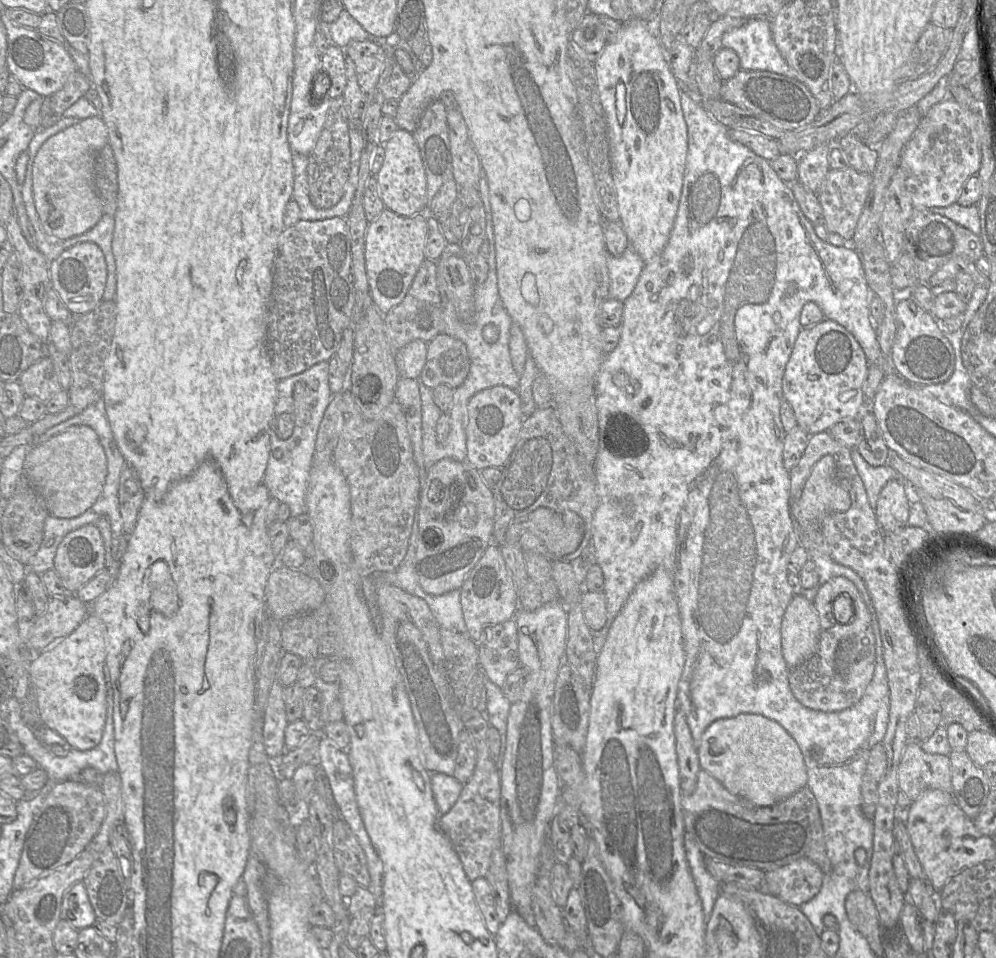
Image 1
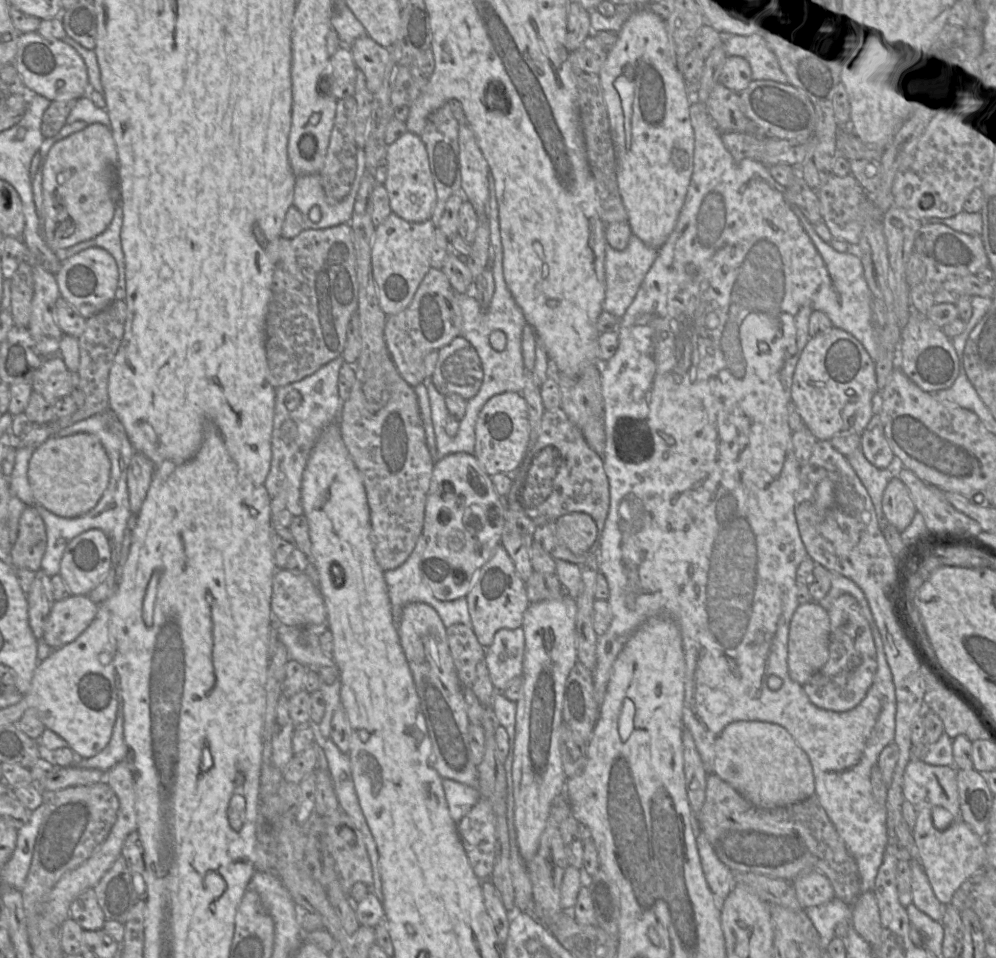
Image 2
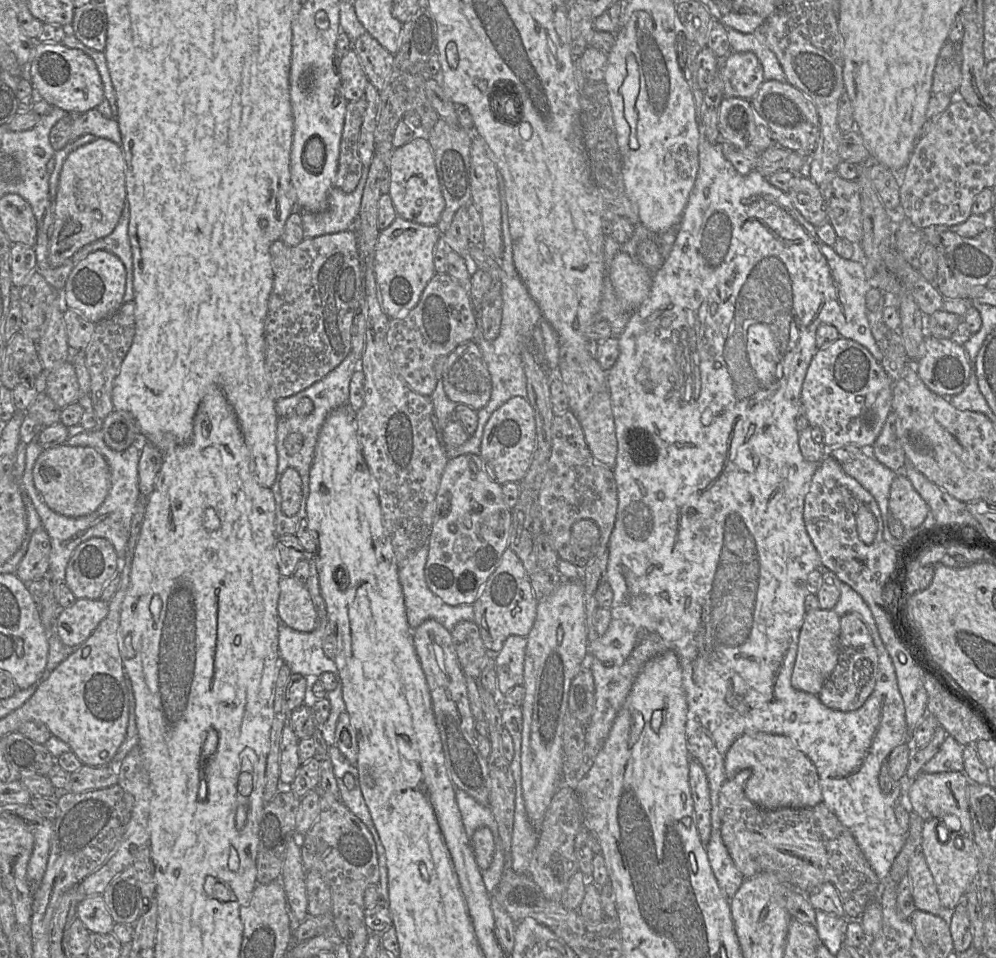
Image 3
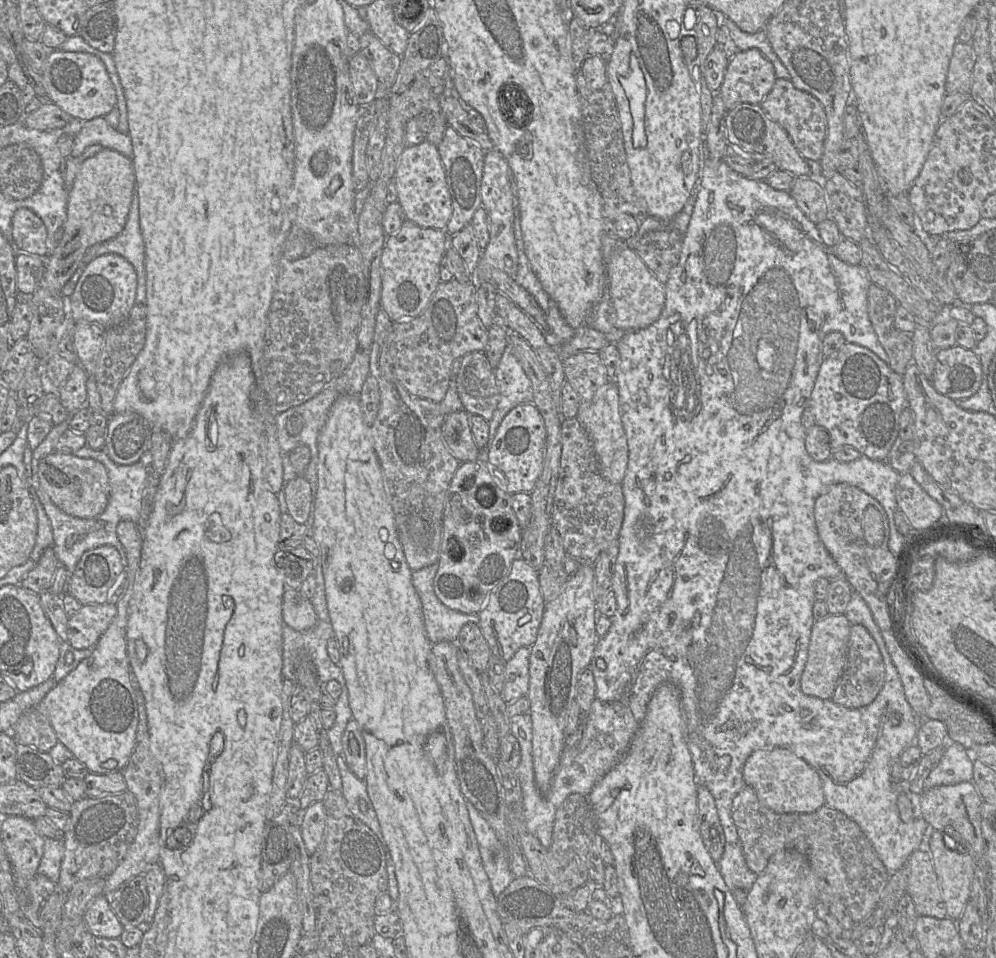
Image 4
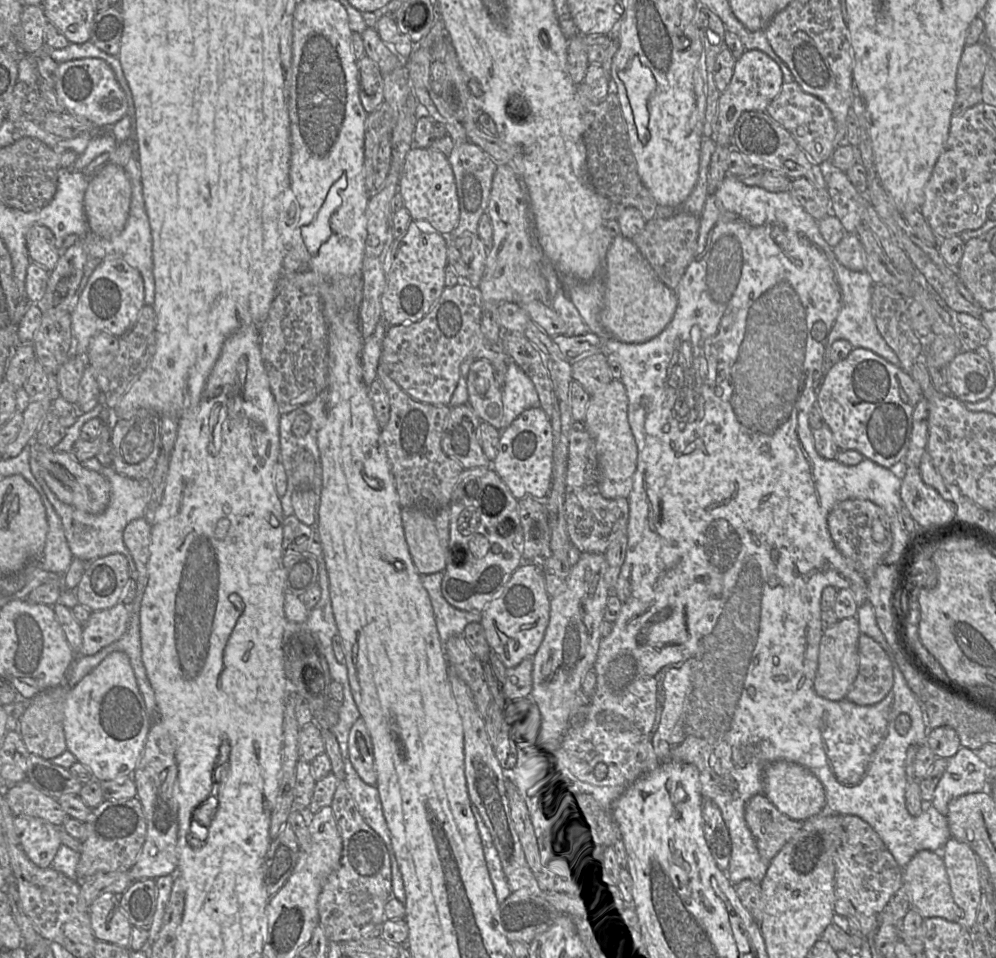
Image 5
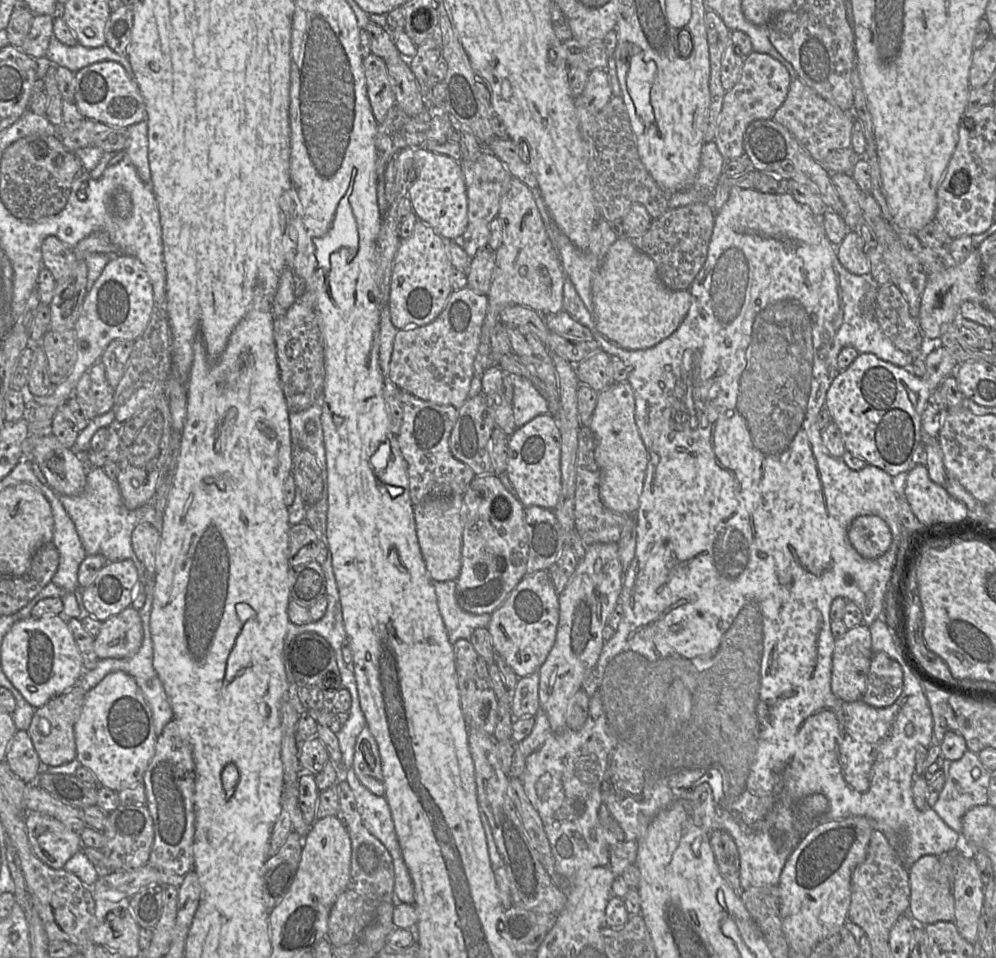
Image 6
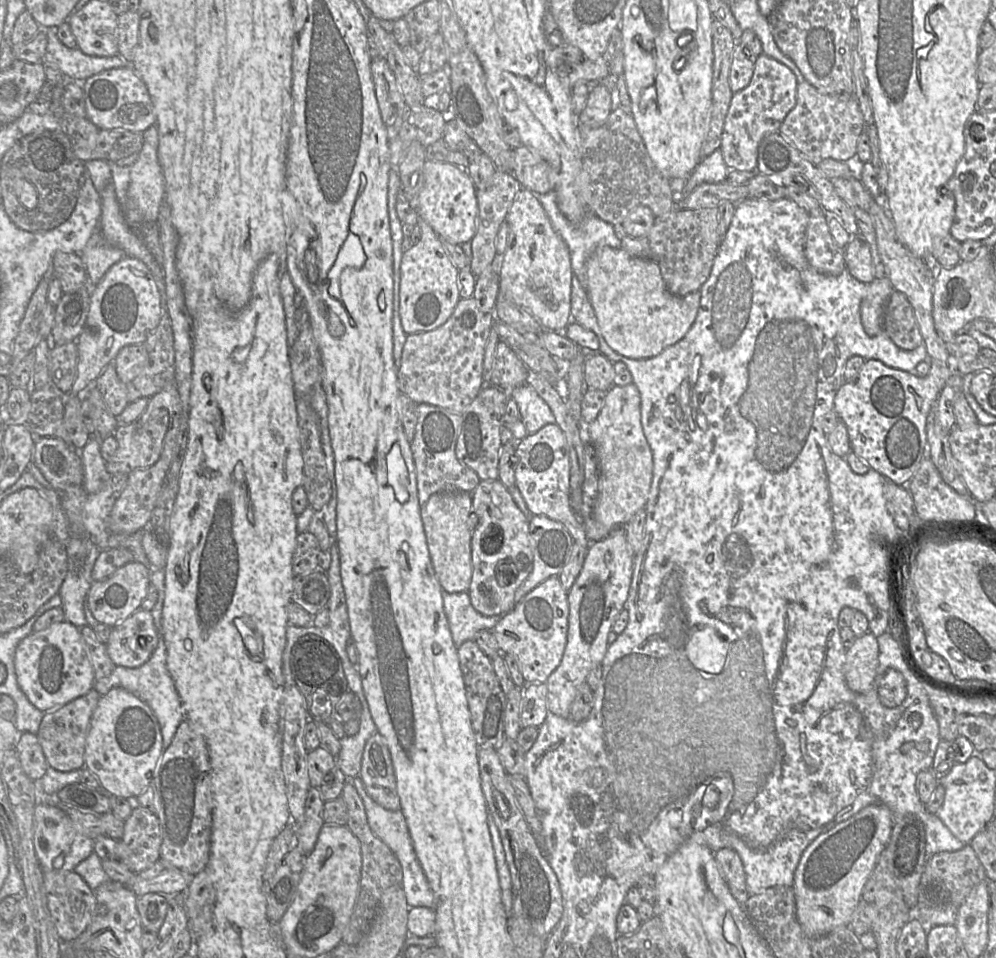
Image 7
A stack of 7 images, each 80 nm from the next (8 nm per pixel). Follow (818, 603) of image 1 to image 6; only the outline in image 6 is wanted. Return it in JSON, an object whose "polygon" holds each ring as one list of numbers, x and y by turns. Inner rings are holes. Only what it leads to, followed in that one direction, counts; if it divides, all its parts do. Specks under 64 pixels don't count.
{"polygon":[[874,653,867,676,867,688,861,700,876,708,889,707,901,696,903,682,904,676,901,666,885,653]]}

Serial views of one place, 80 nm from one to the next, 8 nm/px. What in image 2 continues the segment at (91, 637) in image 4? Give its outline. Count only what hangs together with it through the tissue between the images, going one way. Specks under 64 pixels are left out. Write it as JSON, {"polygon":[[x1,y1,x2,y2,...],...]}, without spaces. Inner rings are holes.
{"polygon":[[70,596,55,601,44,626,42,639,53,649,76,640,92,623,98,605,88,596]]}

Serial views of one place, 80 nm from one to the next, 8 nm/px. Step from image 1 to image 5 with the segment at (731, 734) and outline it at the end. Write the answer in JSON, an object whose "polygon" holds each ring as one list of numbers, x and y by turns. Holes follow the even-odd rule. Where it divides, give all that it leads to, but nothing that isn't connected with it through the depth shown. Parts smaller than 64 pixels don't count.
{"polygon":[[777,761,769,764,763,771,763,794,787,817,804,822,826,811,826,794,819,779,805,767,788,762]]}

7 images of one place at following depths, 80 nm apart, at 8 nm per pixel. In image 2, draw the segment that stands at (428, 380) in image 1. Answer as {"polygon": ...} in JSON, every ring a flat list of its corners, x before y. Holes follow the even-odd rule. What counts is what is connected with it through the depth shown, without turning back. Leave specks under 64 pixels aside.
{"polygon":[[457,337,438,351,431,382,442,395,458,394,468,401,478,394,483,376,476,350,463,337]]}

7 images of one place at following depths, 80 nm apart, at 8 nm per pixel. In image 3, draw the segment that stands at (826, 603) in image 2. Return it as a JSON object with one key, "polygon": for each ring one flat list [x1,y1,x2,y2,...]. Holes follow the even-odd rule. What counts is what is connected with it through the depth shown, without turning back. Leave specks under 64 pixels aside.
{"polygon":[[841,584,839,600,832,610,840,617,848,613,857,613,869,630,877,653,886,650,868,605,851,586]]}

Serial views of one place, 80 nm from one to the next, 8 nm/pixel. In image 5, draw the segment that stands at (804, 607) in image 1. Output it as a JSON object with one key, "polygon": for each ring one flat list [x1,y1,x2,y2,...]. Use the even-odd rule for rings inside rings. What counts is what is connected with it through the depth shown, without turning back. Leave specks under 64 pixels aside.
{"polygon":[[855,617,838,620,824,629,819,645,818,667,814,690,822,698,831,701,846,699,859,670,858,640,861,632]]}

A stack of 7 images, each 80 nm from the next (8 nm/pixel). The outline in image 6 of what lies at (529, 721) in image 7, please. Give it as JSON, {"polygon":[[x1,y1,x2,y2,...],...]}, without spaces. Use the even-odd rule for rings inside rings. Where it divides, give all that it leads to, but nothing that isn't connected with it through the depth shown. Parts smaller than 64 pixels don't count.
{"polygon":[[538,673,519,677,514,689,512,690,512,711,514,718,534,718,539,710]]}

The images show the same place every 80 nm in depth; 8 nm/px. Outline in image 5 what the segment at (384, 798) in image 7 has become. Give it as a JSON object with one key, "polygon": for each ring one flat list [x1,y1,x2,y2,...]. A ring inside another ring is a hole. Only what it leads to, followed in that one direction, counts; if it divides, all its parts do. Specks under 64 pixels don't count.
{"polygon":[[363,719,352,726,348,738,349,761,359,778,370,786,375,786,377,776,374,769,373,746]]}

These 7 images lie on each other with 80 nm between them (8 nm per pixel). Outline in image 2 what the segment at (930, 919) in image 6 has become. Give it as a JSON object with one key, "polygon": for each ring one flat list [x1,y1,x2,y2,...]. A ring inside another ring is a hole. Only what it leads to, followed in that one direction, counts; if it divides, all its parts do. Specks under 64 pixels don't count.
{"polygon":[[919,860,910,861,912,903,931,919,941,922,942,903,935,896]]}

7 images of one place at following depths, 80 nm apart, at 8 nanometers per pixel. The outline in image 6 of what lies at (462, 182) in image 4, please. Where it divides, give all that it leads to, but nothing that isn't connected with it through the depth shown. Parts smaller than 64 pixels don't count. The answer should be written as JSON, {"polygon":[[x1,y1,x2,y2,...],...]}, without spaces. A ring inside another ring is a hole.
{"polygon":[[483,145,482,153,475,161,461,159,459,164,464,176,468,198,468,225,462,237,466,243,465,251,472,259,478,250,488,247,490,223,498,216,501,198,513,176,504,164]]}

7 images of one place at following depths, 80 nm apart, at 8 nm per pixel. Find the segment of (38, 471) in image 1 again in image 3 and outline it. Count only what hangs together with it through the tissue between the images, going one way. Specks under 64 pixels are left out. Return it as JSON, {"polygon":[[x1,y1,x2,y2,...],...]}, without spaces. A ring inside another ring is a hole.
{"polygon":[[60,444,44,448,32,470,33,482,47,506,58,514,78,518,95,512,105,501,111,487,106,459,88,446]]}

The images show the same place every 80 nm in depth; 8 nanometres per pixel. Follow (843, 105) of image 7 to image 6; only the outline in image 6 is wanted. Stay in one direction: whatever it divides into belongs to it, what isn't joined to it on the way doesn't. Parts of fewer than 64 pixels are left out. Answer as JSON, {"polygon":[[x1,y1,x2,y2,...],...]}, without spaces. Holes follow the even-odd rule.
{"polygon":[[791,79,787,97,773,119,786,127,810,156,822,165,831,152,852,147,853,112,843,111,825,100,801,79]]}

